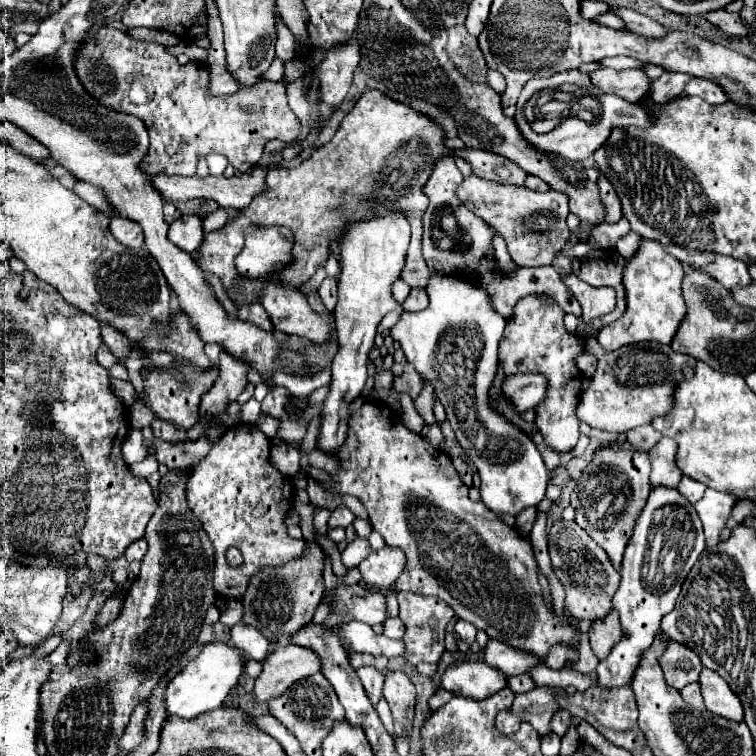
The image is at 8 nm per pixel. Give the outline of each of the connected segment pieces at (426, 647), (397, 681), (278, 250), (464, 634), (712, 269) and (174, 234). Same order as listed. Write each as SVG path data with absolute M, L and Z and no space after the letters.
M398 592L398 604L400 604L400 620L406 624L406 660L408 664L416 666L418 662L438 662L444 652L444 636L446 636L446 624L452 620L454 612L448 604L434 596L422 596L412 592Z
M388 672L384 682L384 698L394 718L394 738L408 738L416 706L414 684L404 672Z
M250 226L244 236L244 248L236 256L236 270L250 280L280 282L282 272L294 262L294 236L288 228Z
M458 620L456 626L454 626L454 632L456 632L456 636L458 636L462 642L466 642L468 646L476 640L476 628L474 628L470 622L466 622L466 620Z
M716 256L716 260L702 268L712 278L716 278L722 286L734 288L738 284L752 284L752 278L748 274L748 266L742 264L742 260L734 260L730 256Z
M196 214L182 216L170 224L168 230L170 242L174 242L178 248L186 252L194 252L202 240L204 240L204 230L202 230L202 220Z

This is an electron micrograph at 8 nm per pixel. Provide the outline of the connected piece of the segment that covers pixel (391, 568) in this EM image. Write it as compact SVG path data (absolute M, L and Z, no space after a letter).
M384 546L382 550L374 550L360 566L362 582L366 582L368 588L372 590L386 590L390 588L400 572L406 566L404 552L400 548L390 548Z

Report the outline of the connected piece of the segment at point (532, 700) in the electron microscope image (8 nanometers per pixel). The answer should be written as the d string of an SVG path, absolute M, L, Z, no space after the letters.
M534 688L526 694L518 694L512 708L496 716L496 728L504 734L514 734L520 722L528 722L544 736L550 734L550 720L556 714L558 704L550 688Z

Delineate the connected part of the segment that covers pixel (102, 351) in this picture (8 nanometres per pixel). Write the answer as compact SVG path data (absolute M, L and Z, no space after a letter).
M102 343L97 350L96 359L101 366L107 369L110 369L114 364L118 363L118 359L110 352L108 346L104 343Z

